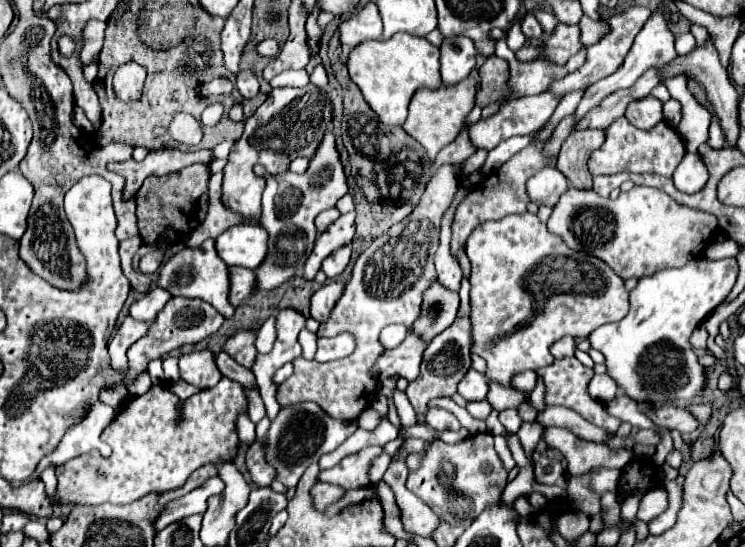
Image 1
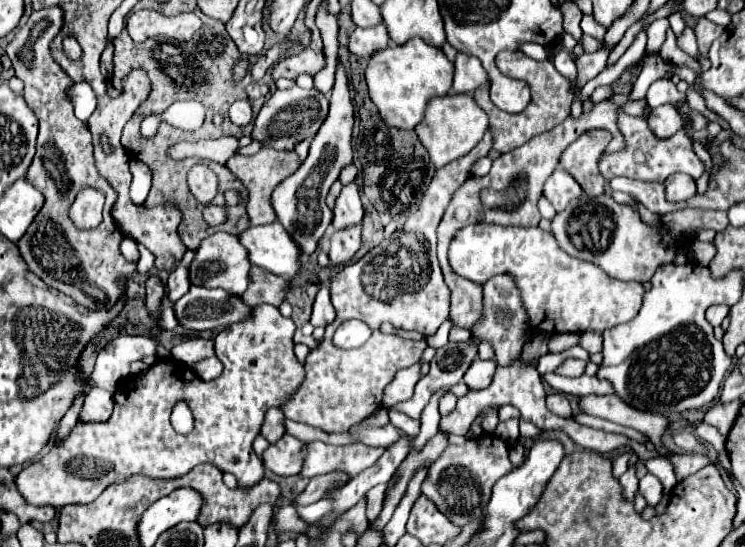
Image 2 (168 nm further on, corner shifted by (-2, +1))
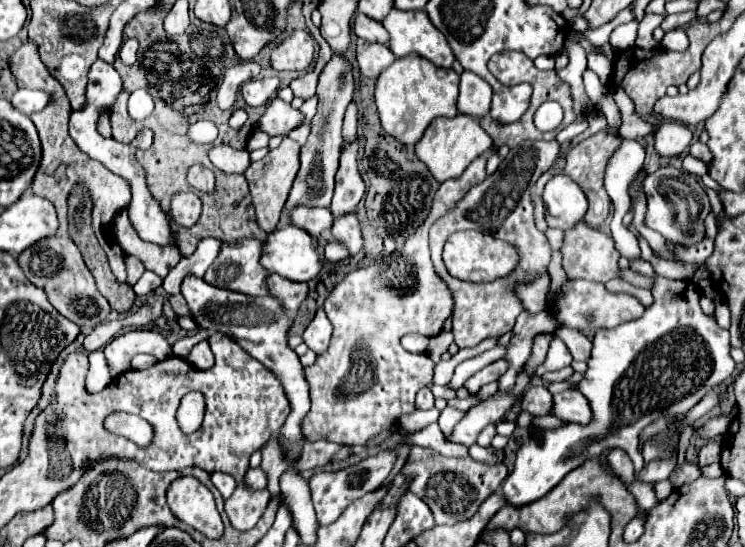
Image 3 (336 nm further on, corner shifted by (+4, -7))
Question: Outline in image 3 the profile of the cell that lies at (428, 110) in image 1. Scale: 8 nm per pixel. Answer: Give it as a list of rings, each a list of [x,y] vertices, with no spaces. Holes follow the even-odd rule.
[[[457,114],[455,118],[437,118],[429,124],[423,138],[415,144],[417,156],[427,164],[429,172],[435,180],[445,182],[449,178],[459,178],[463,170],[481,154],[485,154],[493,146],[493,138],[479,126],[479,120],[471,116]]]

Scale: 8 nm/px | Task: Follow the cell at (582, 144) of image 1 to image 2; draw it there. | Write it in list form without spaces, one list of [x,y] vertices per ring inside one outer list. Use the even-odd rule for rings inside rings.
[[[587,130],[571,142],[561,156],[561,168],[567,170],[589,196],[605,192],[605,178],[597,168],[597,160],[605,152],[609,140],[611,134],[605,130]]]

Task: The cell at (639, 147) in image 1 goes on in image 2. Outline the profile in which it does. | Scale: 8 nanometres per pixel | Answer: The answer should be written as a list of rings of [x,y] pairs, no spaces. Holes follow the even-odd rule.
[[[627,114],[619,116],[619,130],[623,132],[625,138],[625,148],[619,152],[605,152],[599,158],[599,170],[605,176],[605,180],[611,180],[615,176],[627,176],[627,178],[637,178],[637,180],[647,180],[647,182],[665,182],[667,176],[685,172],[693,178],[699,178],[703,174],[703,164],[691,150],[691,138],[685,136],[685,130],[675,132],[671,138],[657,138],[647,122],[643,118],[633,118]]]

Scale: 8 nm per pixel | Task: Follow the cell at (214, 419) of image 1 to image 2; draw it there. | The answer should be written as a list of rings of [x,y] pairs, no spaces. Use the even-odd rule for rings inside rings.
[[[261,304],[251,314],[249,320],[237,322],[215,336],[215,354],[223,362],[223,374],[211,382],[203,382],[193,376],[193,370],[177,360],[161,360],[149,368],[149,372],[135,380],[125,378],[119,382],[115,392],[115,410],[105,424],[77,424],[71,436],[59,446],[51,448],[47,456],[26,465],[17,476],[17,488],[21,496],[35,506],[55,506],[65,504],[89,504],[93,502],[109,484],[119,484],[129,480],[129,476],[149,476],[159,480],[173,480],[193,470],[197,464],[209,462],[221,472],[229,472],[239,480],[239,486],[253,486],[263,478],[263,462],[253,452],[251,444],[260,433],[263,416],[267,408],[281,406],[301,384],[305,372],[293,354],[293,332],[295,324],[291,318],[279,314],[275,306]],[[177,400],[185,400],[195,418],[195,430],[181,436],[173,430],[169,416]]]

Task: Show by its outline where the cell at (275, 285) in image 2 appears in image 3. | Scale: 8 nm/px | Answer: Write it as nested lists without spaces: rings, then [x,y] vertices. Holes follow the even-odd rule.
[[[271,274],[267,284],[269,284],[269,294],[277,296],[283,302],[283,306],[293,314],[299,310],[309,292],[309,286],[305,282],[293,282],[279,274]]]

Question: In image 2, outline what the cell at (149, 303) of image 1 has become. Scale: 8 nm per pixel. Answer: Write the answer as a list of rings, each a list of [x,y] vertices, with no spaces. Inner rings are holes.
[[[187,250],[185,256],[181,258],[181,262],[177,264],[177,268],[169,274],[169,280],[167,280],[167,290],[165,290],[165,298],[169,302],[175,302],[177,298],[181,298],[187,290],[189,290],[189,264],[193,260],[195,252],[193,250]]]

